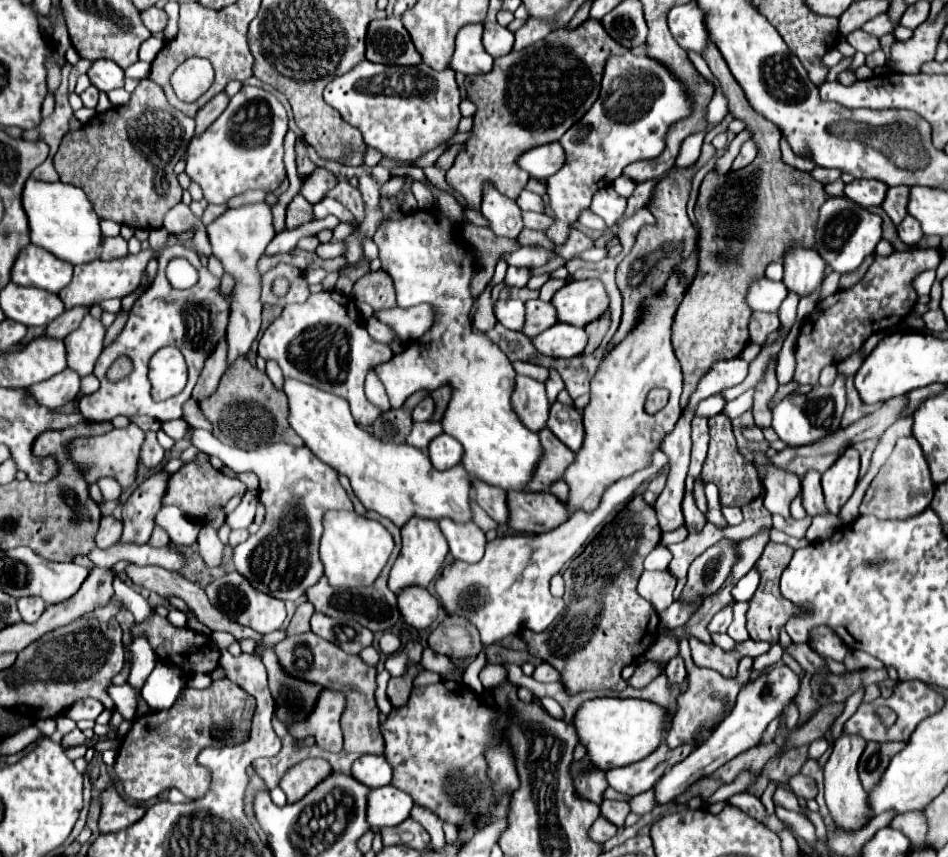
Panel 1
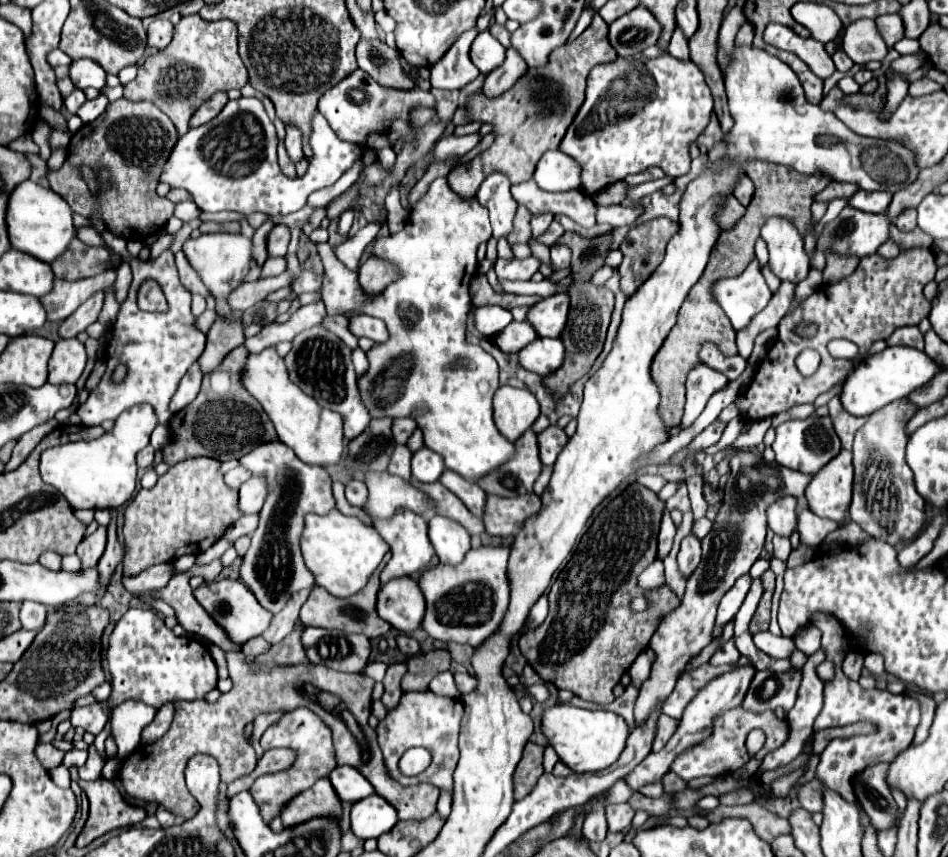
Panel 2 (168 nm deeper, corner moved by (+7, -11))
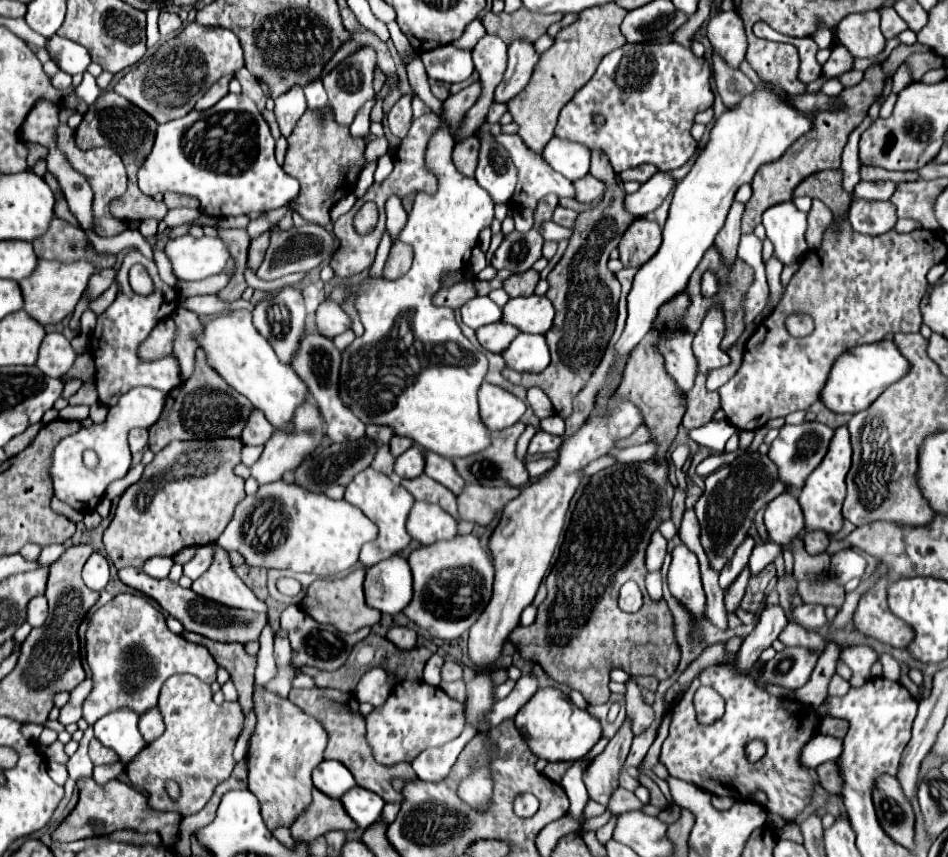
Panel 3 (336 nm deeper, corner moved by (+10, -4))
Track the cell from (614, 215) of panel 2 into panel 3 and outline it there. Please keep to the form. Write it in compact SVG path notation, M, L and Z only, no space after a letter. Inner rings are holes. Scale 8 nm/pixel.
M658 171L650 181L646 181L642 185L640 191L636 191L632 195L626 195L624 207L634 217L646 217L666 199L666 195L672 191L674 185L676 185L676 179Z

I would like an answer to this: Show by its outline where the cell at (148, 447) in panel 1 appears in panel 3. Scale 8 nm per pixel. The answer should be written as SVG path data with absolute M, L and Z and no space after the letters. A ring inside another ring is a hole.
M132 429L130 431L130 451L136 455L148 447L148 431L146 429Z

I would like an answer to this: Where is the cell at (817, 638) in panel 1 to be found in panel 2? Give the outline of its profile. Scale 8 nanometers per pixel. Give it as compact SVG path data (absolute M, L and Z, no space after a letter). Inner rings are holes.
M811 624L801 626L801 628L791 636L791 640L793 640L795 648L801 650L801 652L805 652L807 656L815 654L815 652L821 648L821 632L819 632L815 626L811 626Z

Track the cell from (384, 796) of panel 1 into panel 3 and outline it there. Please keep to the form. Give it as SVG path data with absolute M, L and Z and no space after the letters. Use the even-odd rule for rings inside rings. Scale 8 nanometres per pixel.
M364 787L350 789L346 795L342 795L340 801L360 829L372 827L372 823L380 819L384 809L384 799Z

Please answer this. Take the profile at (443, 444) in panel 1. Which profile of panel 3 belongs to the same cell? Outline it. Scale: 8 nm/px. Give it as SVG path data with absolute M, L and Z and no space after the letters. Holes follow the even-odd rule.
M412 445L408 451L404 451L400 457L396 457L394 471L398 477L414 479L424 473L424 449L420 445Z

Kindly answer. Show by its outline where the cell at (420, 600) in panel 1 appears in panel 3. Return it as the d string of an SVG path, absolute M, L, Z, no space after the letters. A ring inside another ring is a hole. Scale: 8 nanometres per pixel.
M400 555L376 563L366 571L366 605L388 615L402 613L412 599L412 573L408 561Z

